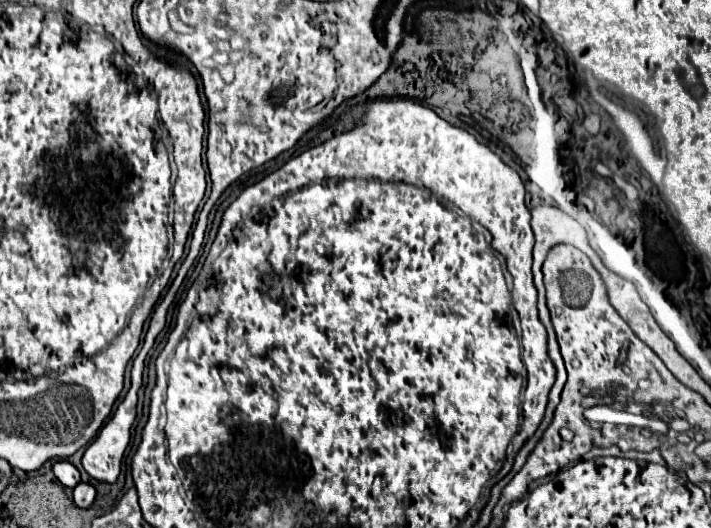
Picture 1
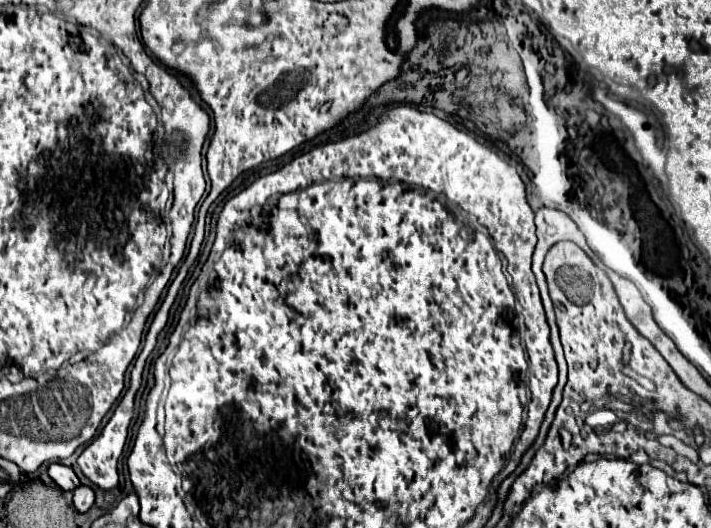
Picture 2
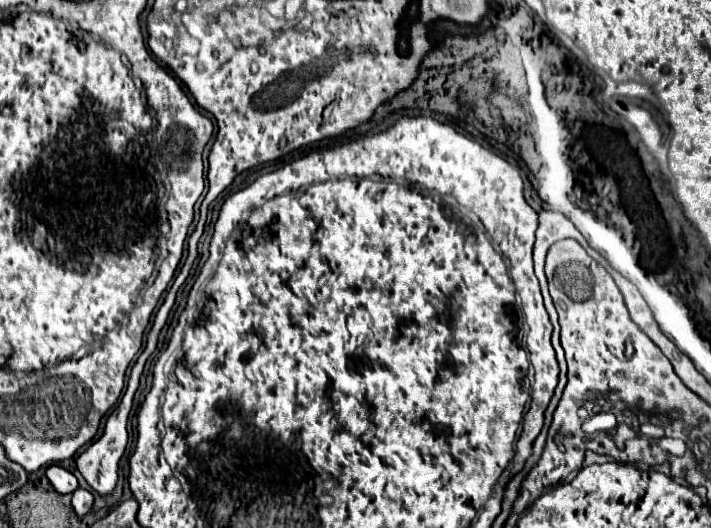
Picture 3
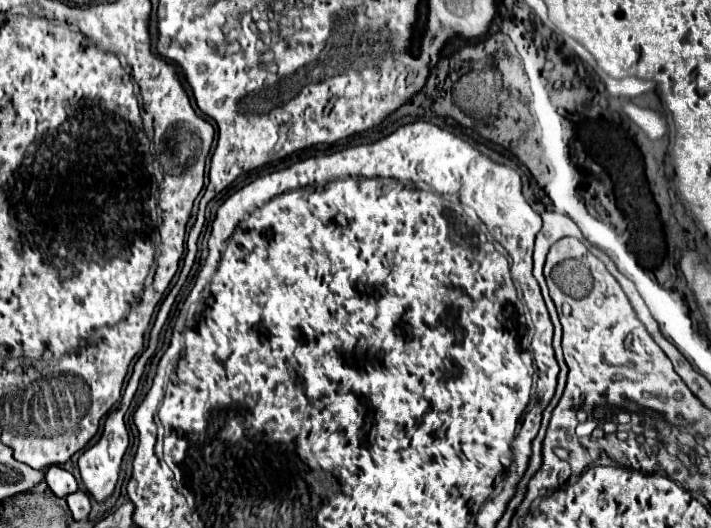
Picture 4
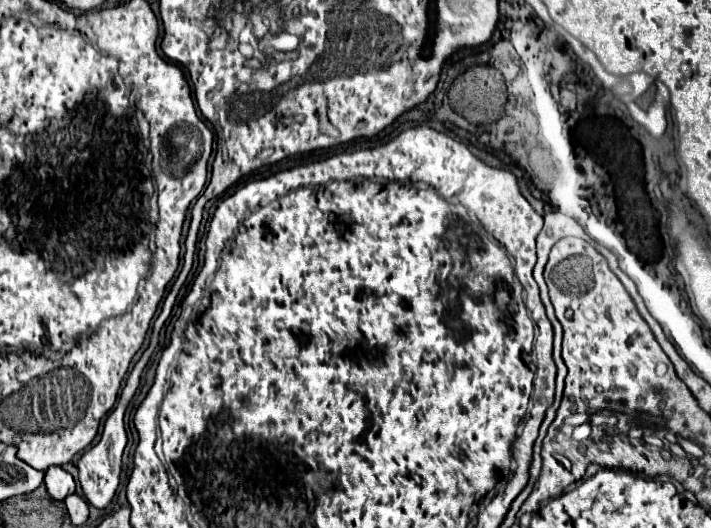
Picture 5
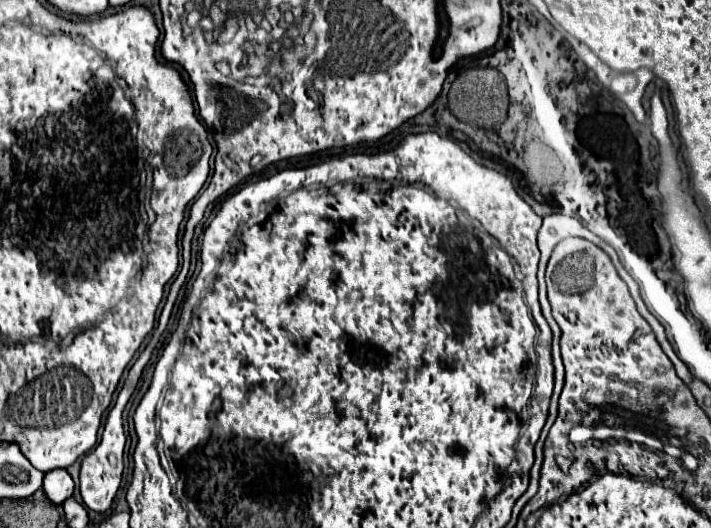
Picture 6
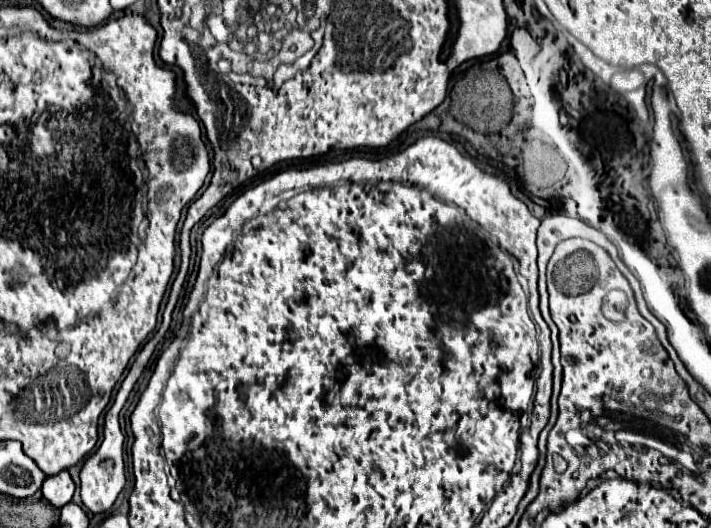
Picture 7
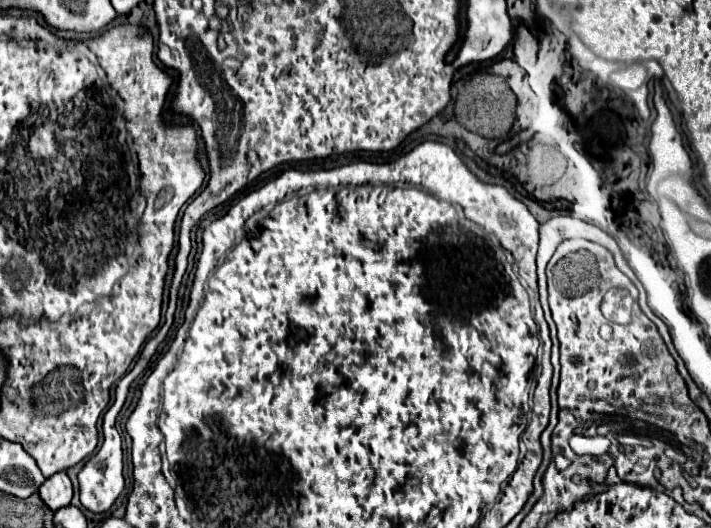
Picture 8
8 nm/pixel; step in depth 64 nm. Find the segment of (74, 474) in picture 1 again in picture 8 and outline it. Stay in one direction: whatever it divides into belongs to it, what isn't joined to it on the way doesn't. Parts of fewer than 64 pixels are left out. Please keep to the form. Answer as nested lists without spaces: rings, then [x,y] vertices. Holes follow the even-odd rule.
[[[58,472],[50,478],[46,478],[46,482],[40,486],[40,498],[44,500],[44,504],[50,510],[60,510],[64,506],[70,504],[72,500],[72,482],[68,478],[66,472]]]

